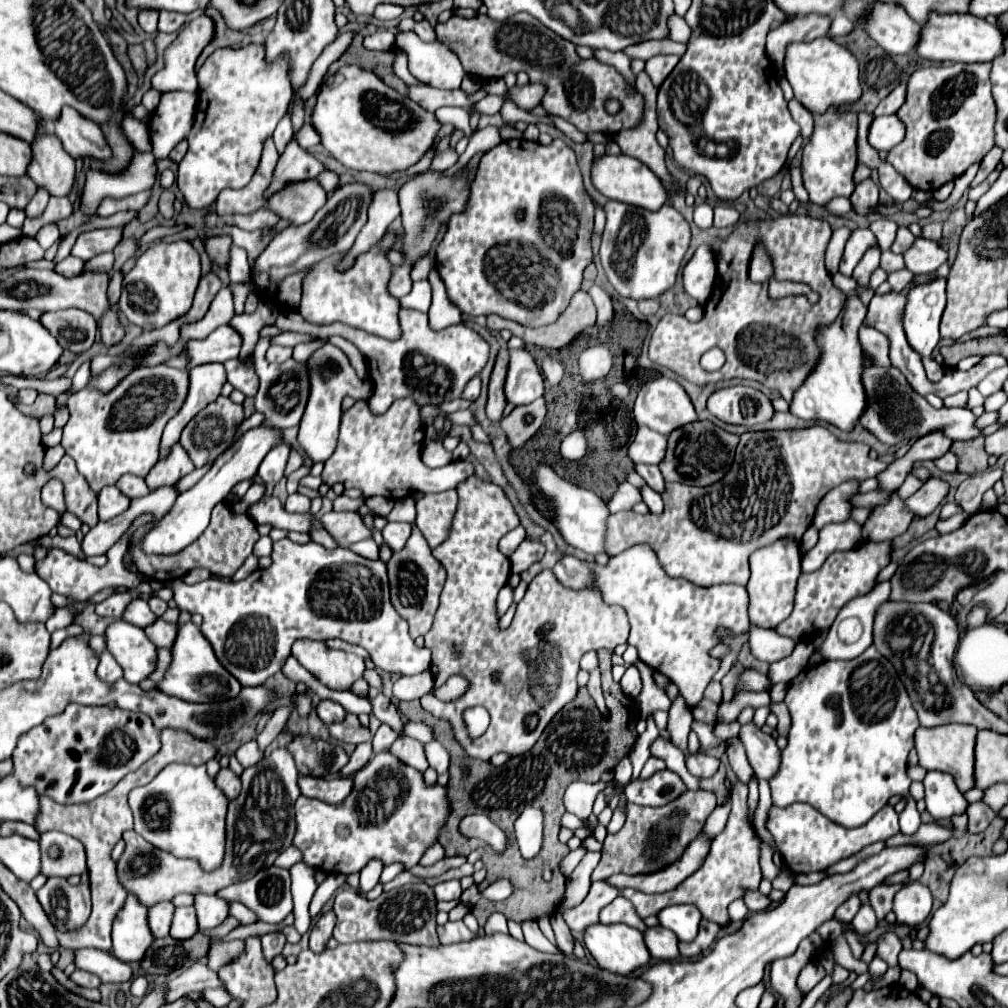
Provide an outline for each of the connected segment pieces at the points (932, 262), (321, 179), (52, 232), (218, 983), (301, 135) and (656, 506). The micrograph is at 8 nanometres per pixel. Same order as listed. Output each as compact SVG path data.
M918 239L914 245L914 255L912 255L912 245L902 253L906 261L906 269L912 273L932 272L948 259L948 253L938 247L934 241L928 239Z
M322 171L318 177L314 177L322 187L324 187L324 191L328 193L328 195L332 195L334 193L334 189L338 187L338 175L336 173L332 173L332 171Z
M44 225L44 227L36 233L34 239L40 243L42 249L50 249L50 247L54 245L54 241L58 239L58 227L56 227L56 225Z
M196 961L192 963L182 975L178 975L176 979L168 981L168 1003L188 995L190 991L204 991L210 987L222 987L222 979L218 977L216 971L210 971L210 967L206 967L206 961Z
M304 123L304 127L298 133L294 133L294 141L298 145L302 145L304 149L310 149L320 143L320 135L314 131L314 127L310 123Z
M642 485L640 493L642 493L642 501L648 505L648 509L652 513L662 513L664 503L662 503L662 497L660 497L658 491L654 491L650 485Z

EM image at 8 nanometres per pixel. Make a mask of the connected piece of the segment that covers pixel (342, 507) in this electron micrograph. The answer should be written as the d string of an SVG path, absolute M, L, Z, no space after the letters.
M342 493L340 497L334 499L334 511L358 511L362 503L364 503L362 499L350 499L348 495Z

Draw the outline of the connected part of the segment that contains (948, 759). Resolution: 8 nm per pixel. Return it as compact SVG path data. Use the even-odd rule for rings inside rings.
M946 723L942 727L918 727L914 735L914 747L918 751L920 765L928 771L946 771L954 777L956 787L964 793L974 787L974 741L976 727L962 723Z

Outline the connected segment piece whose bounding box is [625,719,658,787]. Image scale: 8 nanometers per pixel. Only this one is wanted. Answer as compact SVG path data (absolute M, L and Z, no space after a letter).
M646 719L646 723L648 723L646 731L644 731L642 735L638 735L638 739L636 739L636 743L634 743L632 751L630 751L633 774L625 787L639 777L642 767L644 767L644 763L650 759L650 745L652 745L652 741L658 737L658 727L654 725L654 721L652 721L652 719Z

